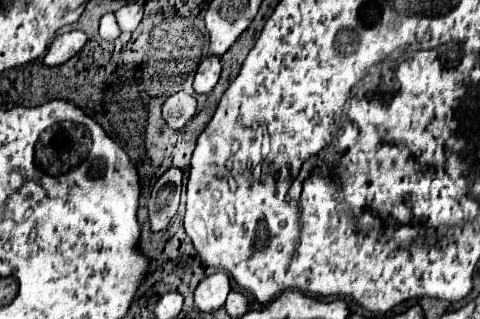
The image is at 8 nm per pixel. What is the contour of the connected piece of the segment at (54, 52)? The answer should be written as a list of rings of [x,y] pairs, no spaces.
[[[70,31],[70,33],[64,33],[60,37],[54,39],[54,43],[50,45],[46,57],[44,57],[44,63],[54,67],[54,65],[62,65],[66,63],[68,59],[72,59],[86,43],[86,33],[84,31]]]

